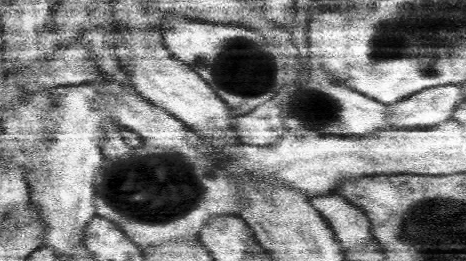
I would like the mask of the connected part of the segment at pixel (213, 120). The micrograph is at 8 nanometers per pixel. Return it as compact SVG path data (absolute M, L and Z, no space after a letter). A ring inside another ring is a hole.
M145 29L145 33L125 33L129 41L117 45L117 61L125 61L124 72L129 73L129 81L135 85L137 92L151 103L165 108L179 118L193 131L209 131L215 127L227 127L229 117L233 116L231 107L225 103L211 87L183 61L169 57L165 41L161 41L161 29ZM133 45L133 53L129 53Z

